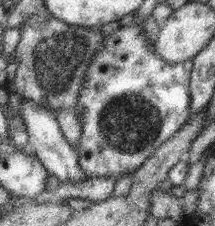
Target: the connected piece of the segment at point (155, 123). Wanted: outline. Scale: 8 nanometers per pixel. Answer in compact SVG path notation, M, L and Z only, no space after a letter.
M140 24L119 27L104 38L102 49L87 67L86 77L78 98L78 119L82 123L81 142L74 148L79 167L89 177L119 177L135 173L155 150L167 143L190 118L190 74L192 59L179 66L167 64L150 45Z

